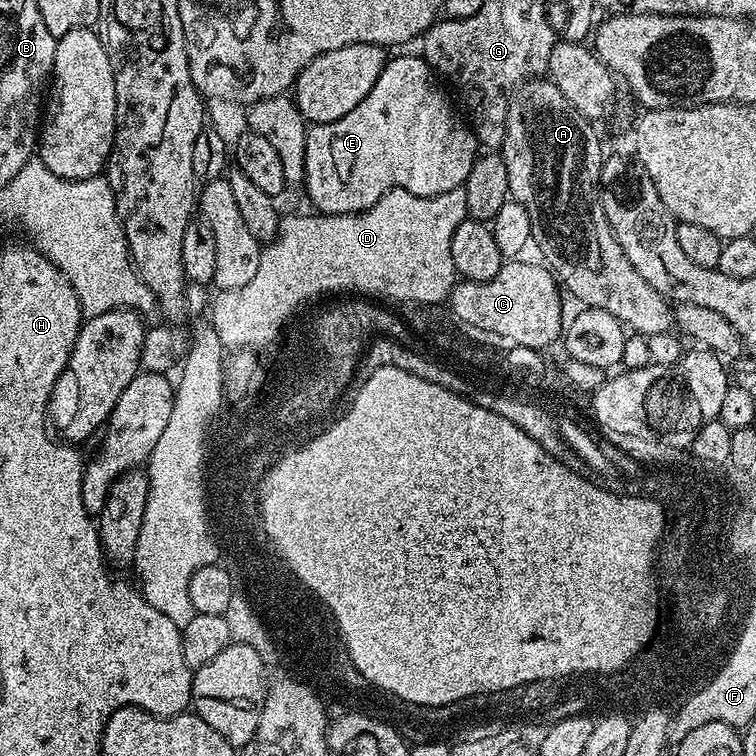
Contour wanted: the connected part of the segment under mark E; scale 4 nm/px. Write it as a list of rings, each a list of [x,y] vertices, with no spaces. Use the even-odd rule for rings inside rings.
[[[419,55],[396,56],[393,60],[391,57],[382,74],[378,74],[378,82],[374,82],[370,94],[366,94],[350,114],[334,122],[309,127],[303,187],[308,188],[308,196],[317,213],[345,216],[364,212],[392,188],[405,188],[415,196],[437,196],[446,194],[446,190],[463,188],[470,166],[474,166],[478,155],[476,137],[472,135],[471,127],[456,117],[451,102],[436,83],[436,73]]]

